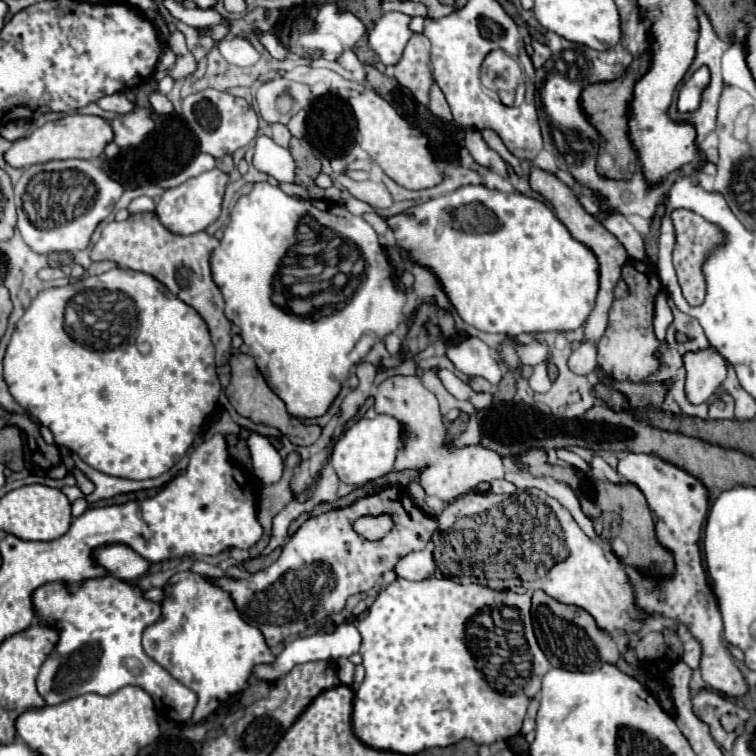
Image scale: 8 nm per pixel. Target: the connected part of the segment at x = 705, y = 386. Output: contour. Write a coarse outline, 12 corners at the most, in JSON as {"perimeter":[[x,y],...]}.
{"perimeter":[[715,349],[687,353],[687,399],[705,403],[727,373]]}

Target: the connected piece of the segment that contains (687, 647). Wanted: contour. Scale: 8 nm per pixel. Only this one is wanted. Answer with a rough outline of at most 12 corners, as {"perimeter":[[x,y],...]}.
{"perimeter":[[695,639],[683,645],[681,657],[691,669],[699,667],[701,645]]}

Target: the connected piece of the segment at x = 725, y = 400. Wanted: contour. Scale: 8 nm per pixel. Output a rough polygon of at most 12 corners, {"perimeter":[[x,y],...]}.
{"perimeter":[[723,393],[709,405],[711,419],[733,419],[733,397]]}

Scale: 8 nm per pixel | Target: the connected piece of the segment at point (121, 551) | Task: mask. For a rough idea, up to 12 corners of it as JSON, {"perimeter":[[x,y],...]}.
{"perimeter":[[105,547],[97,559],[123,581],[139,579],[151,565],[129,547]]}

